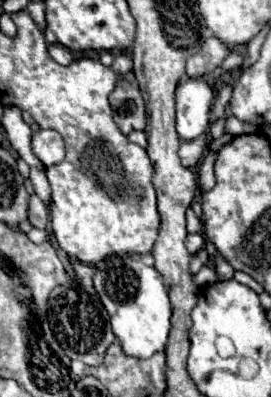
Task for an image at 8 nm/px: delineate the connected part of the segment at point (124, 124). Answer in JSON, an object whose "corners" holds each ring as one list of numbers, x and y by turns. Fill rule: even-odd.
{"corners":[[120,80,114,92,110,94,110,106,114,110,114,122,124,134,132,130,144,130,146,126,146,110,144,98,138,88,134,88,128,80]]}

